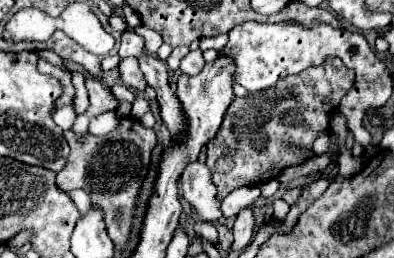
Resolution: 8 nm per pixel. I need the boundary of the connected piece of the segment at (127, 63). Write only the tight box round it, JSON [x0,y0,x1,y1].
[118,58,146,92]

